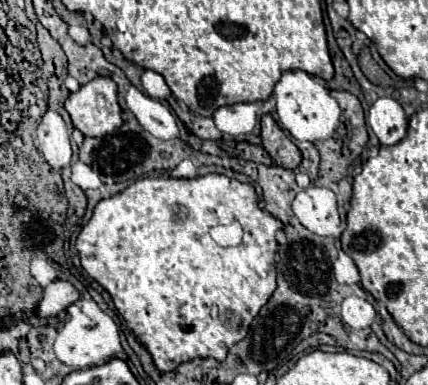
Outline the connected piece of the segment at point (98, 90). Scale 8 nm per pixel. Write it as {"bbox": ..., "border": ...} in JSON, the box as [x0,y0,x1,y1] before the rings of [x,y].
{"bbox":[66,78,122,136],"border":[[[94,78],[66,100],[74,128],[84,136],[106,136],[122,126],[118,86],[112,78]]]}

